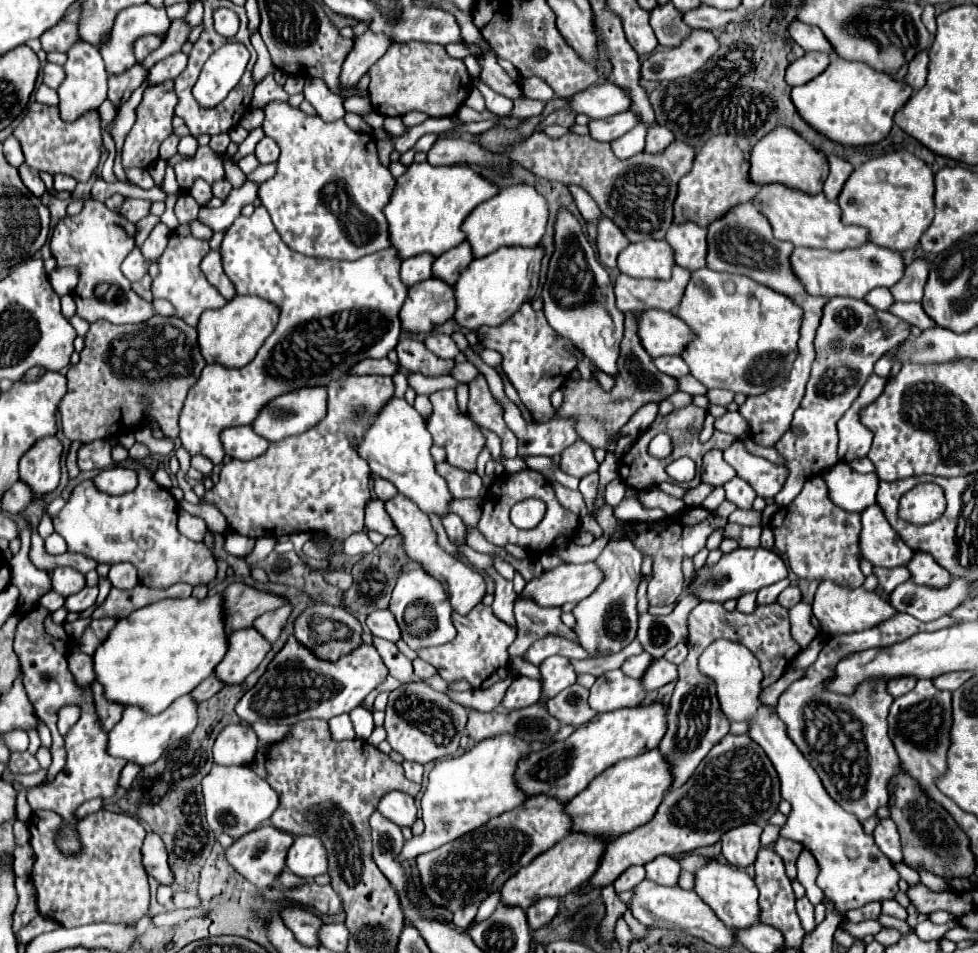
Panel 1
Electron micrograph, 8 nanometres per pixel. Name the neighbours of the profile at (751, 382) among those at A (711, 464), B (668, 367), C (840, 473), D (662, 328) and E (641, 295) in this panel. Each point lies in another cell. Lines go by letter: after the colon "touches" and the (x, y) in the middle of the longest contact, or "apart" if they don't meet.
A: apart
B: touches (685, 363)
C: apart
D: touches (687, 326)
E: touches (683, 293)

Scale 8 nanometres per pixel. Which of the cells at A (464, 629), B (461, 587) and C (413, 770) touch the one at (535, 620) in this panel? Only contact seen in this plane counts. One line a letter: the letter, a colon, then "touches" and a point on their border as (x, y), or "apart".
A: touches (512, 642)
B: apart
C: apart

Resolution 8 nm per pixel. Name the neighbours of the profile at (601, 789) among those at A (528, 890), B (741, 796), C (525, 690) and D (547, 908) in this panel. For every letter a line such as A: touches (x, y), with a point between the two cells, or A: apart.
A: touches (588, 836)
B: touches (646, 822)
C: apart
D: apart

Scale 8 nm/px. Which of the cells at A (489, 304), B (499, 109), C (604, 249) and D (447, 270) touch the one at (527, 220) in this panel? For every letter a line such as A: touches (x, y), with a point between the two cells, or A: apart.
A: touches (506, 246)
B: apart
C: apart
D: touches (471, 248)

